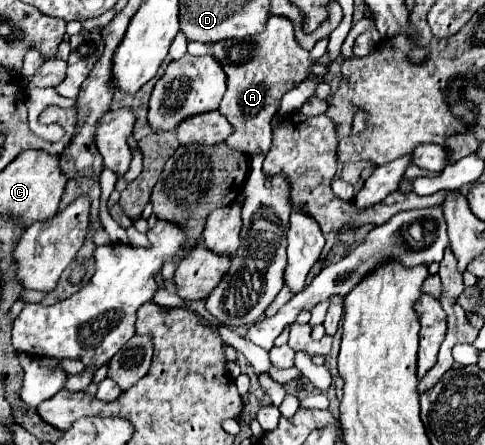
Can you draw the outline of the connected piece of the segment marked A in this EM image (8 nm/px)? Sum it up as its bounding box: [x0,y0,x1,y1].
[212,16,330,154]

